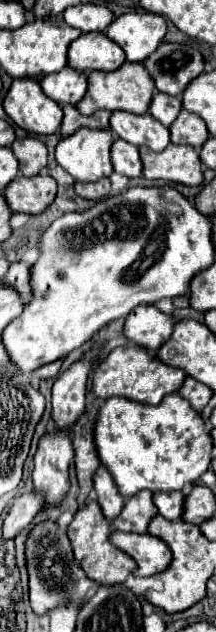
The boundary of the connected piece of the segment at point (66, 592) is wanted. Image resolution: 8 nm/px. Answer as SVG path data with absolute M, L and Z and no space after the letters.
M43 520L31 528L25 540L25 564L29 574L29 600L37 616L43 616L63 604L75 604L81 608L87 602L89 590L97 586L95 582L91 582L91 578L87 578L85 570L73 556L67 532L61 532L57 522L53 520Z

